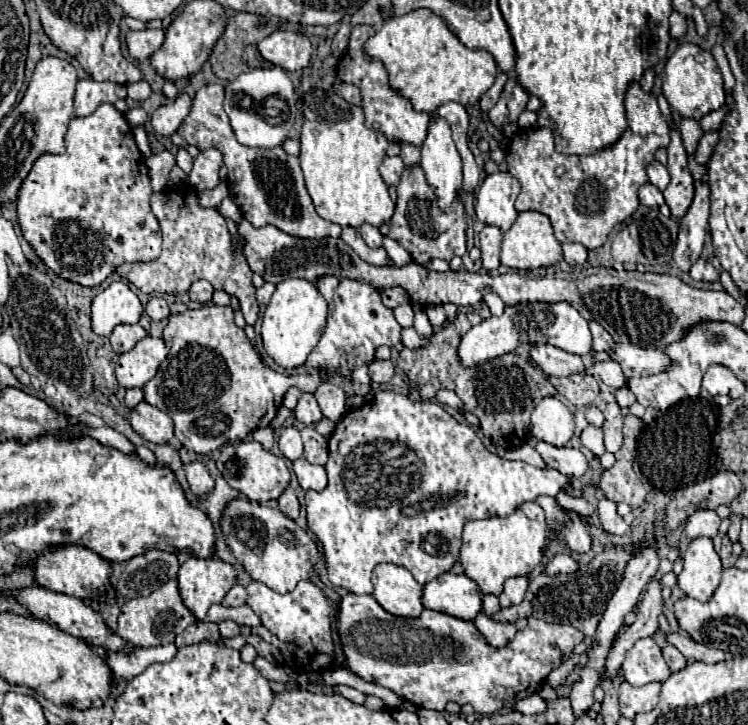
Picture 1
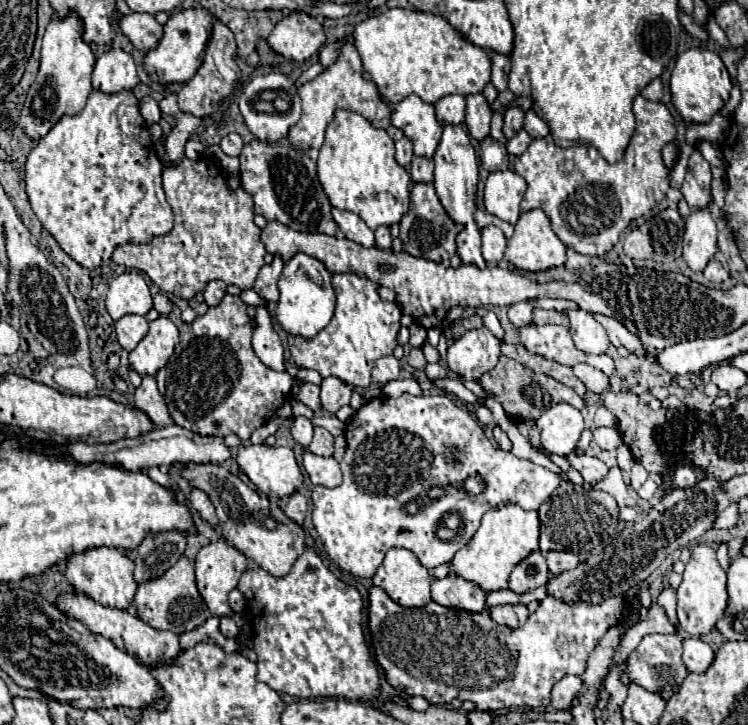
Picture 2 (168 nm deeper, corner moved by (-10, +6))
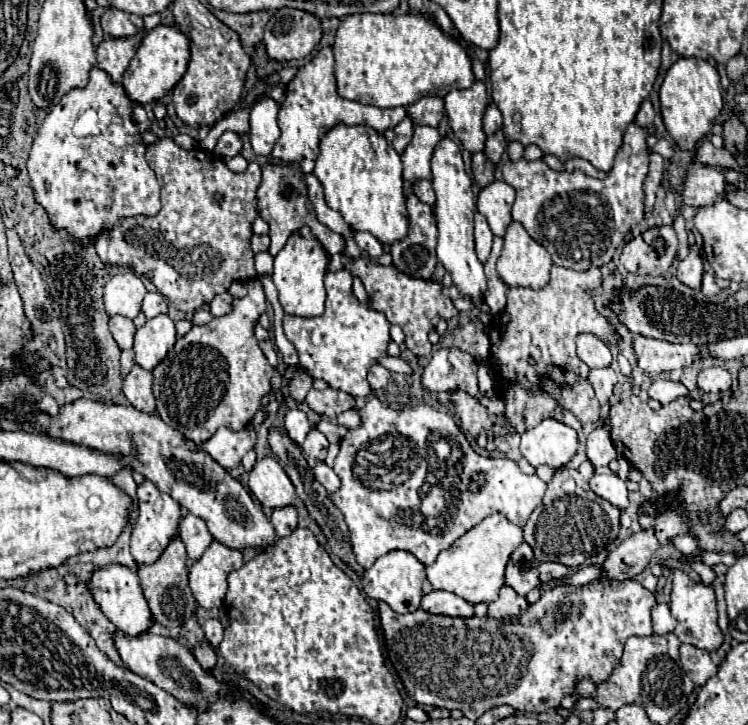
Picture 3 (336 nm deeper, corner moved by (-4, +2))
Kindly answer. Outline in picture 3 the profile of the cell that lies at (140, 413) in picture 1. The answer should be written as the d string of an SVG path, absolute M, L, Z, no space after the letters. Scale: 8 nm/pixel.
M133 364L131 372L123 378L123 394L135 408L155 414L155 398L151 392L151 384L153 384L153 374L141 368L139 364Z

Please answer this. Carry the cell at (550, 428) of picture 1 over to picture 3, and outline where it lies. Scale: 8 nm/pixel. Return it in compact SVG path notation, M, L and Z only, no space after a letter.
M547 418L521 436L521 454L535 468L561 468L575 456L577 444L579 440L573 428Z

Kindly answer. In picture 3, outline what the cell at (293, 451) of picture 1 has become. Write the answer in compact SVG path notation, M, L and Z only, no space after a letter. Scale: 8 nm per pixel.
M289 408L285 412L285 422L283 422L287 434L291 436L291 440L295 440L297 444L301 444L305 440L305 436L309 434L309 430L313 428L307 414L299 408Z

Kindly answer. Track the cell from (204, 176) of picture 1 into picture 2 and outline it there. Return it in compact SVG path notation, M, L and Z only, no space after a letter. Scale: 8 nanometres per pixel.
M231 132L227 134L223 140L221 140L221 150L227 154L227 156L239 156L241 154L241 148L243 148L243 140L239 134Z

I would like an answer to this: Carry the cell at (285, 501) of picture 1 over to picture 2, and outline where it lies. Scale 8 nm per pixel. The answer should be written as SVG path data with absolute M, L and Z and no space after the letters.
M299 492L291 494L289 502L285 504L285 514L287 514L287 516L293 520L293 522L303 524L305 514L307 514L307 500L305 500L305 498L303 498Z

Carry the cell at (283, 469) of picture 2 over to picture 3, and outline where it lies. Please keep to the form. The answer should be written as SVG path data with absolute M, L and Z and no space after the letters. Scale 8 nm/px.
M275 458L255 462L249 472L249 490L263 508L283 508L297 502L295 488Z

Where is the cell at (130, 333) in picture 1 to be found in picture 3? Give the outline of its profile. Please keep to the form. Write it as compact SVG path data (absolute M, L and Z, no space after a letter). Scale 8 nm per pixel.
M111 316L109 318L109 330L115 338L115 342L119 344L121 350L127 350L133 346L133 336L135 336L135 326L133 320L125 318L125 316Z

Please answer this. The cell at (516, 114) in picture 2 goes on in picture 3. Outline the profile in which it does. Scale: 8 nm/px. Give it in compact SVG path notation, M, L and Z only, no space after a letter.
M499 130L497 134L493 134L493 136L487 138L487 142L485 142L485 150L483 150L483 152L485 152L485 156L487 156L493 164L499 164L505 146L507 146L507 140L505 140L503 132Z

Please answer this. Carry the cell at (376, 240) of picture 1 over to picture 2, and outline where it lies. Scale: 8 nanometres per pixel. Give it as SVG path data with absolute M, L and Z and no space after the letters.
M379 226L375 230L375 240L377 240L377 248L385 248L389 250L391 248L391 234L389 234L389 228L387 226Z

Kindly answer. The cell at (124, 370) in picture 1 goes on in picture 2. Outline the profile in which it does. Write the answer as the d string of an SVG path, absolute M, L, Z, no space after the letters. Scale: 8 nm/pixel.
M159 316L149 324L147 336L129 352L129 366L141 376L155 376L157 370L167 364L177 342L177 326L169 318Z

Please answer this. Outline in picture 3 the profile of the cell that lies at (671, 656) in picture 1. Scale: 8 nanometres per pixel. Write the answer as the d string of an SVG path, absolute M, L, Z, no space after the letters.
M691 644L681 646L681 662L683 662L685 672L697 686L703 686L717 672L717 666L713 668L713 660L709 652L699 650Z

